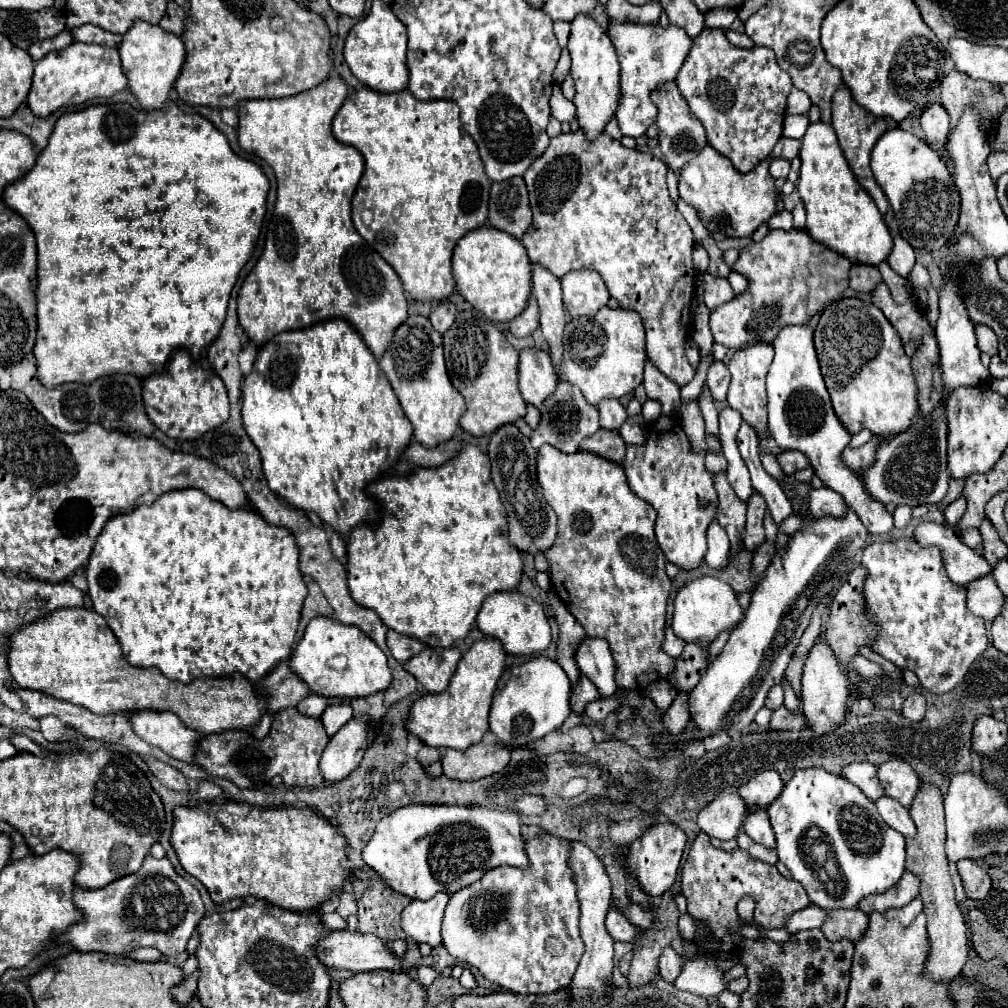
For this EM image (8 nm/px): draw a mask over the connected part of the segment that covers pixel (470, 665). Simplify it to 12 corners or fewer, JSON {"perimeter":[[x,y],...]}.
{"perimeter":[[484,638],[448,688],[412,704],[406,728],[464,750],[488,730],[504,646]]}

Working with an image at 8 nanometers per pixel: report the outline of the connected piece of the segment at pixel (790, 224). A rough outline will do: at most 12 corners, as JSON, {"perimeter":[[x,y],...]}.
{"perimeter":[[782,210],[770,218],[770,228],[792,230],[792,212]]}

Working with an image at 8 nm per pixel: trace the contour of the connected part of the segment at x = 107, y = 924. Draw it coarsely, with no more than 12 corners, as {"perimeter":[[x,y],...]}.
{"perimeter":[[168,858],[98,890],[58,944],[176,956],[204,916]]}

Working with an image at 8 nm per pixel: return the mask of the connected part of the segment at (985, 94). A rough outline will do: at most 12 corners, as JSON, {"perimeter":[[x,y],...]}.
{"perimeter":[[948,72],[940,102],[952,118],[980,104],[994,132],[1006,102],[998,88],[962,72]]}

